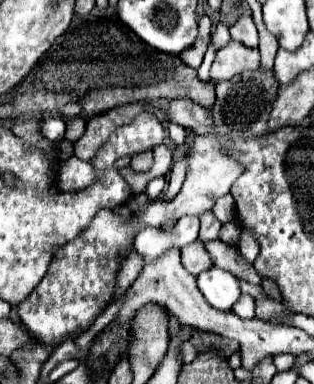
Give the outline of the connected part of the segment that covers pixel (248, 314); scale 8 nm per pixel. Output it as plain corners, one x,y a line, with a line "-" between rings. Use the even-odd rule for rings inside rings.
242,293
240,295
240,299
234,303
234,307
232,307
232,311
238,315
238,317
242,317
242,319
252,319
254,317
254,299
250,297
250,295
246,295
246,293

